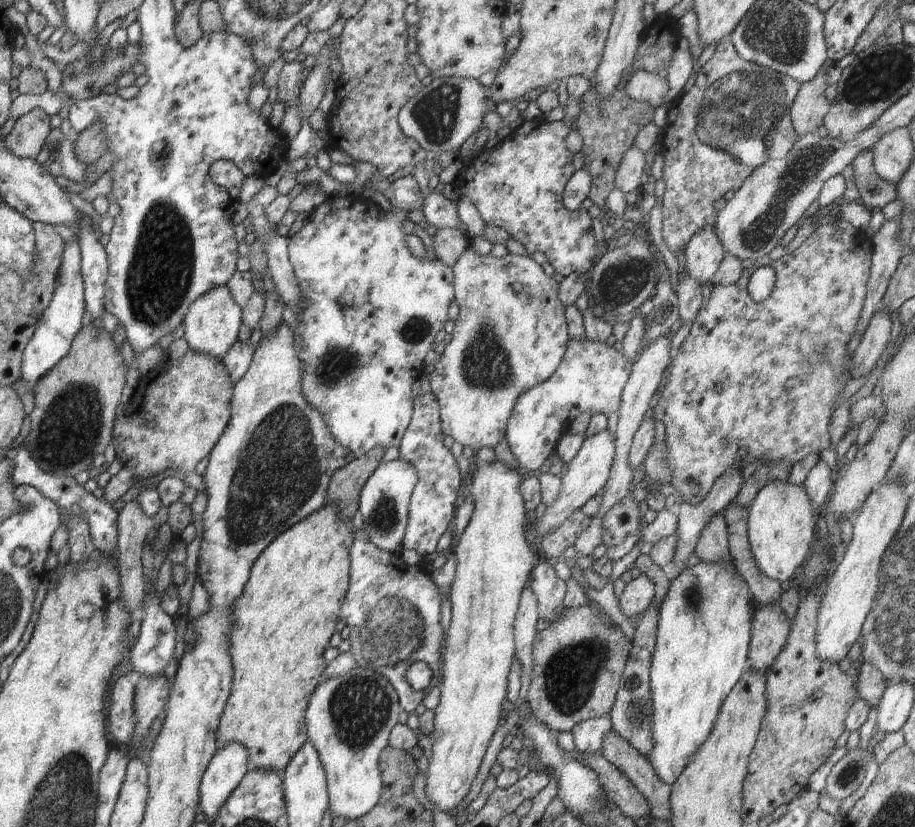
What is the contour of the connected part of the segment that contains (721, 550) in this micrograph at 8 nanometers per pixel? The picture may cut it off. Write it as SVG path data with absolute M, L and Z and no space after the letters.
M722 512L715 514L707 522L695 546L695 554L701 561L732 563L726 525Z

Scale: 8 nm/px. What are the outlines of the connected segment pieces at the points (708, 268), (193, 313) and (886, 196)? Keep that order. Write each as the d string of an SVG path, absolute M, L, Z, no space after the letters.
M715 226L702 227L685 246L686 272L702 286L712 283L725 253Z
M220 285L196 298L189 306L183 321L185 328L183 336L189 344L189 348L221 359L238 340L238 330L240 330L243 320L241 308L232 298L227 285Z
M864 149L851 163L854 182L860 193L859 202L868 209L875 206L882 208L897 198L896 187L877 175L870 149Z

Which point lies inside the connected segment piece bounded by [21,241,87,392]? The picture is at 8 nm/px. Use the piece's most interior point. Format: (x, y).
(56, 327)

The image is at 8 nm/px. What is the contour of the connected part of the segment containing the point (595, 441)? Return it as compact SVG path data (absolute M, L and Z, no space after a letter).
M605 429L593 436L586 437L578 454L568 463L568 472L561 478L559 497L546 508L545 514L538 519L538 524L532 527L531 542L537 544L544 535L552 529L559 527L576 509L582 508L583 504L598 495L608 482L609 472L614 462L615 436L609 429Z

